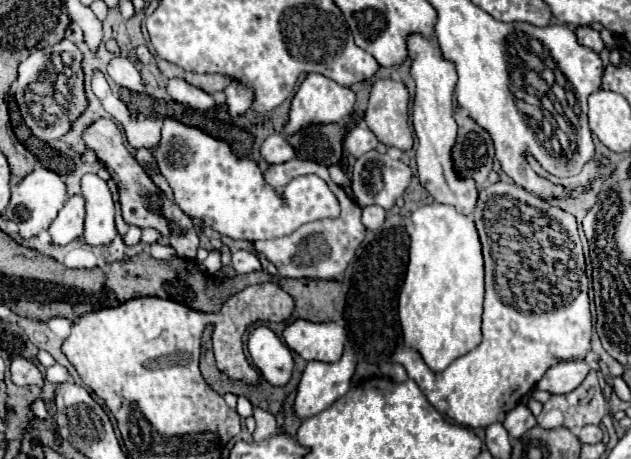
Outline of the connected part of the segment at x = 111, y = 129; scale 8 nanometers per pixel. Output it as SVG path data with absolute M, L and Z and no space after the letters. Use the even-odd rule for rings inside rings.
M100 118L98 122L94 122L86 132L84 132L84 142L96 152L96 156L100 158L100 162L108 168L108 172L112 174L112 180L118 184L118 192L120 192L120 206L122 206L122 216L128 224L140 226L140 228L156 228L162 236L168 236L176 254L180 258L196 258L196 250L198 250L198 232L192 224L192 218L186 216L170 198L166 198L156 186L154 182L148 178L148 174L142 170L142 166L134 160L134 156L128 152L124 136L120 132L120 128L116 126L116 122L112 120L104 120Z

